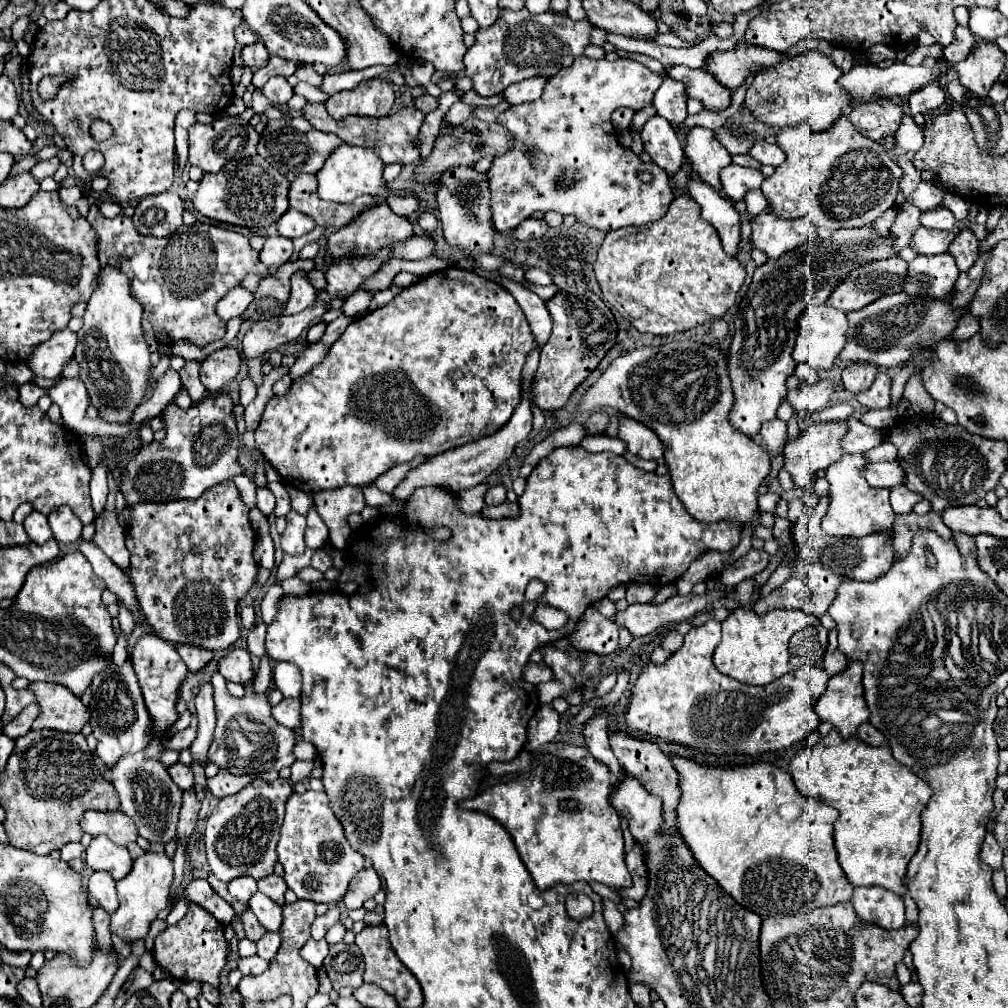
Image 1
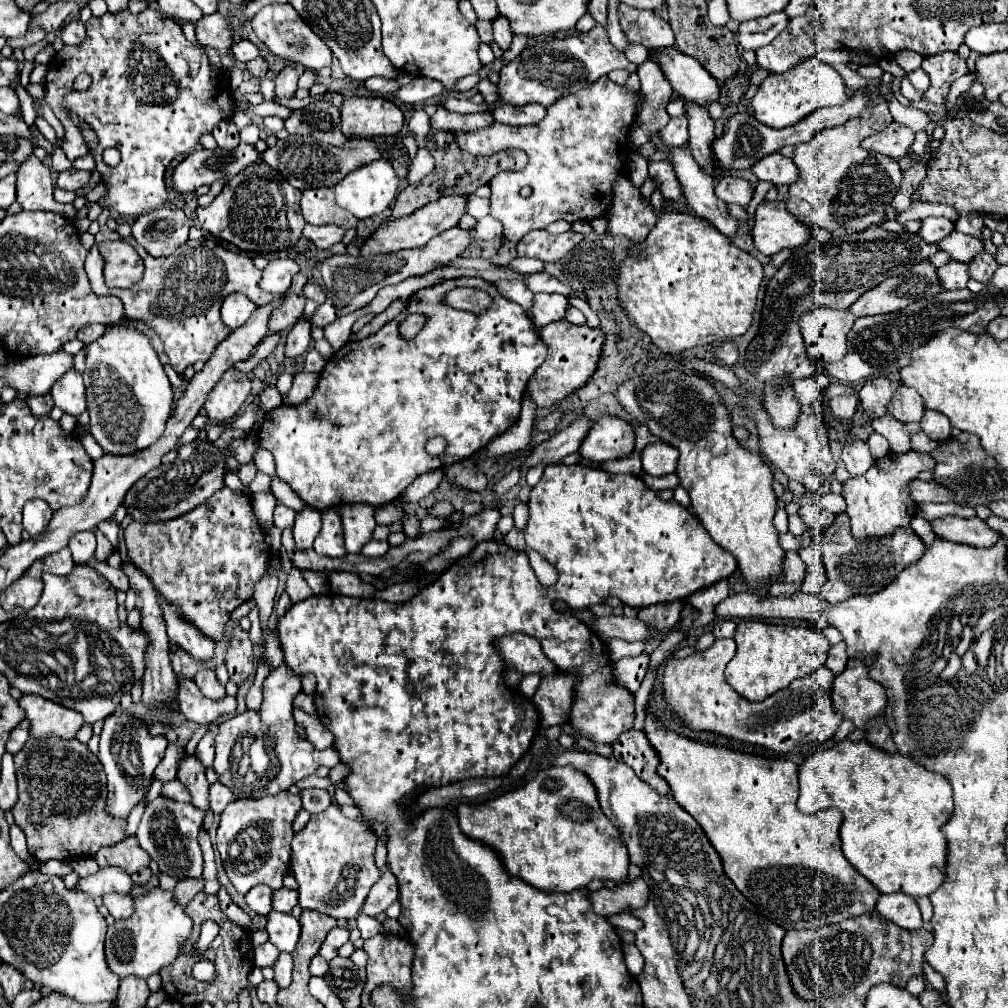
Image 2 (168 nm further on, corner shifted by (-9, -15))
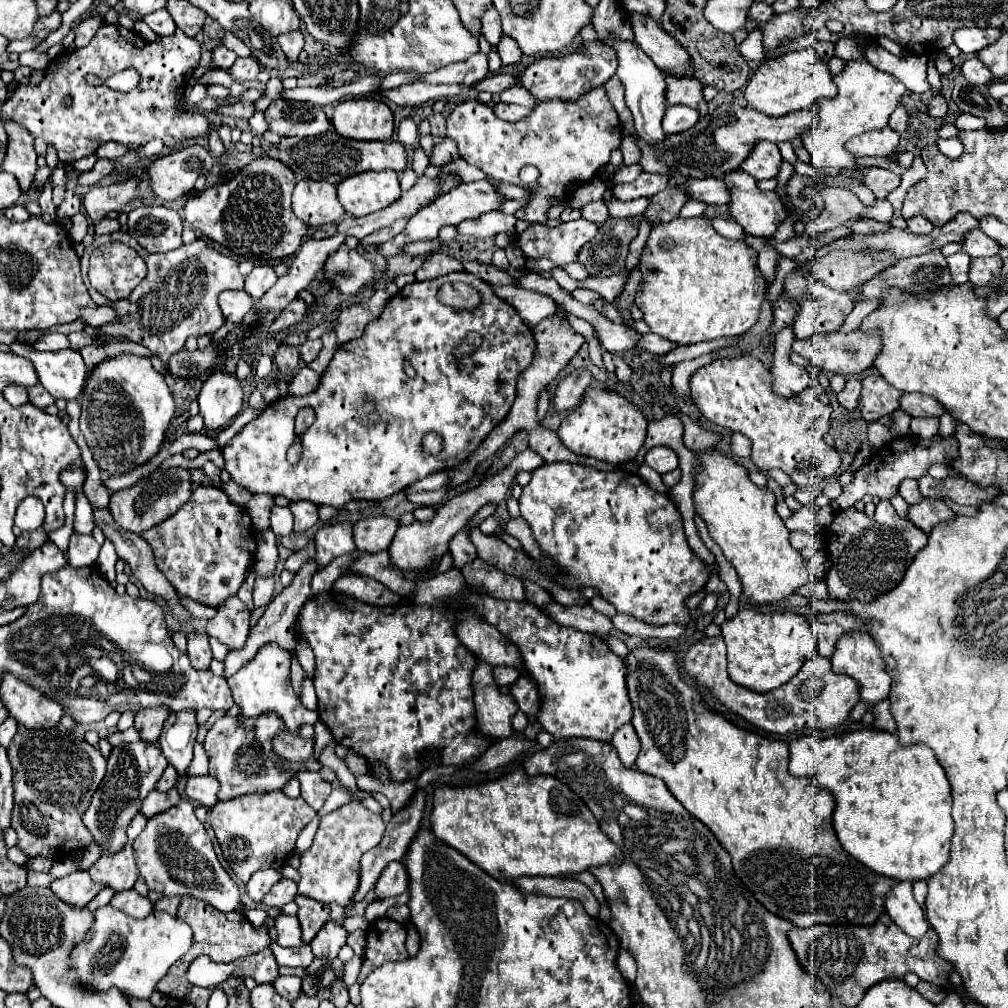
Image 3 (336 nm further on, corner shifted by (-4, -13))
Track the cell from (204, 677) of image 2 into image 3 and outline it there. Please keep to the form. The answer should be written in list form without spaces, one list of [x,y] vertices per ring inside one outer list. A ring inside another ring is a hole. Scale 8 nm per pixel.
[[[200,632],[188,634],[188,656],[192,660],[192,666],[196,666],[198,670],[204,670],[210,666],[212,652],[210,652],[210,642],[206,634],[200,634]]]

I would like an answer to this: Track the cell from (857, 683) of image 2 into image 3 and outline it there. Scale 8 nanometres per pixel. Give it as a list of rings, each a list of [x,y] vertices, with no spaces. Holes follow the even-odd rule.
[[[860,630],[846,632],[838,640],[836,652],[832,654],[830,662],[832,662],[832,670],[836,674],[848,674],[850,678],[854,678],[860,684],[860,694],[862,694],[864,702],[876,704],[876,702],[888,698],[890,686],[892,686],[892,678],[890,678],[890,674],[886,674],[886,662],[882,658],[876,642],[866,632],[860,632]]]

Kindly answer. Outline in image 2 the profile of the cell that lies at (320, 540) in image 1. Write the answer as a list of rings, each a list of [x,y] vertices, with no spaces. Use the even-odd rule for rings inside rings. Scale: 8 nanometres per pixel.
[[[327,508],[321,512],[321,532],[313,544],[315,552],[321,556],[329,556],[329,558],[339,558],[345,556],[345,546],[343,546],[343,528],[341,528],[341,520],[339,514],[333,508]]]

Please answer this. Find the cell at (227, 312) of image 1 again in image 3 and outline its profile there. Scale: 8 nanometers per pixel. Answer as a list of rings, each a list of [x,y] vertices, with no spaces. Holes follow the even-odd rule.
[[[224,292],[218,296],[218,306],[224,314],[224,318],[232,324],[244,320],[244,316],[254,308],[252,296],[246,292]]]

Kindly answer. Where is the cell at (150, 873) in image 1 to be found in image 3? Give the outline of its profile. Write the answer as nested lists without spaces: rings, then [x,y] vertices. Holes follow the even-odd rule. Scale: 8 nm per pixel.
[[[110,904],[98,908],[90,928],[90,938],[80,942],[70,954],[70,968],[76,972],[76,984],[94,992],[108,992],[116,986],[126,998],[148,1000],[168,968],[190,950],[192,930],[166,912],[152,912],[144,920],[134,920]]]

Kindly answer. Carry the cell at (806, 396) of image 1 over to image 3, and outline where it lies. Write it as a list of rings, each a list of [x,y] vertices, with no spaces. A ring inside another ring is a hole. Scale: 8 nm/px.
[[[850,378],[846,382],[846,388],[836,395],[838,402],[848,410],[856,409],[859,403],[860,390],[862,390],[862,382],[856,378]]]

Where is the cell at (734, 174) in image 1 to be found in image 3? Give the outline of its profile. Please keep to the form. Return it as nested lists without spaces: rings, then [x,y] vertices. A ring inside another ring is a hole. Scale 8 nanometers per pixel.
[[[704,178],[704,180],[690,180],[686,182],[686,192],[692,200],[704,204],[728,204],[728,188],[720,178]]]

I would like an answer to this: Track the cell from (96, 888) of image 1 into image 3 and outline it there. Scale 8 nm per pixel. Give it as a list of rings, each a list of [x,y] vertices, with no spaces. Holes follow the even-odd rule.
[[[126,890],[126,892],[114,894],[110,904],[132,918],[146,918],[152,912],[152,902],[144,896],[140,896],[136,890]]]

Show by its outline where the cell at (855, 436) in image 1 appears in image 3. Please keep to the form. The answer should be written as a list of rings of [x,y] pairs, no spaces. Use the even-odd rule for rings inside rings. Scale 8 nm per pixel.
[[[874,420],[874,422],[868,422],[868,440],[876,448],[880,448],[880,446],[884,446],[884,444],[888,444],[892,440],[892,432],[890,432],[888,426],[884,426],[878,420]]]

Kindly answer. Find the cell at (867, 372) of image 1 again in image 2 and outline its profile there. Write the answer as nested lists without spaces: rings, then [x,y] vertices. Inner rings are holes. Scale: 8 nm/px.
[[[873,378],[873,380],[865,380],[863,388],[859,390],[859,400],[861,400],[861,408],[871,416],[871,418],[879,418],[883,416],[887,410],[887,404],[893,396],[893,390],[897,390],[899,382],[889,380],[889,378]]]

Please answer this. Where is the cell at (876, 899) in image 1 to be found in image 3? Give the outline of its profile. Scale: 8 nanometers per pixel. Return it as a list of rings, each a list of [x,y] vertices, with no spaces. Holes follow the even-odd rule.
[[[898,882],[886,896],[886,912],[896,926],[900,926],[908,936],[922,938],[930,924],[924,918],[924,910],[912,896],[910,882]]]

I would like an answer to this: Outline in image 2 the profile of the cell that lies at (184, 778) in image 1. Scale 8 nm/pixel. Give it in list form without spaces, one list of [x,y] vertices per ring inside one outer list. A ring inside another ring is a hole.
[[[179,780],[165,782],[165,784],[163,784],[163,796],[171,798],[171,800],[177,800],[177,802],[189,802],[189,800],[191,800],[187,788],[185,788]]]

